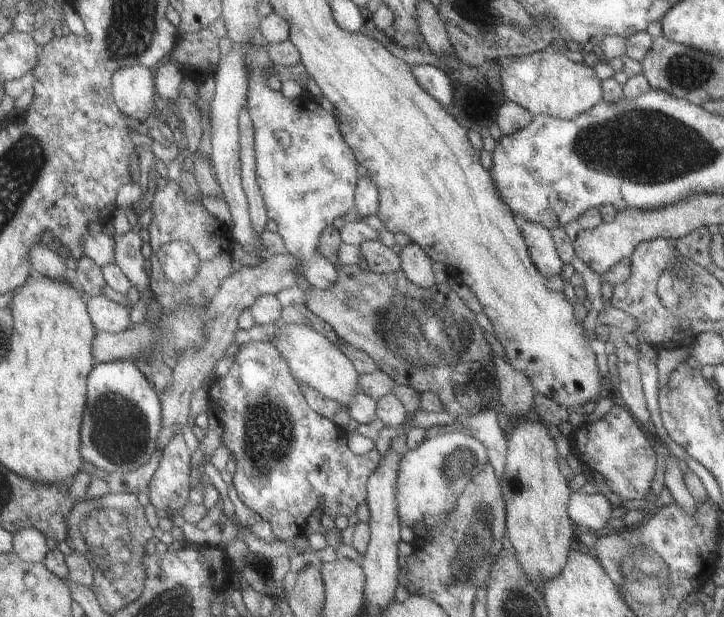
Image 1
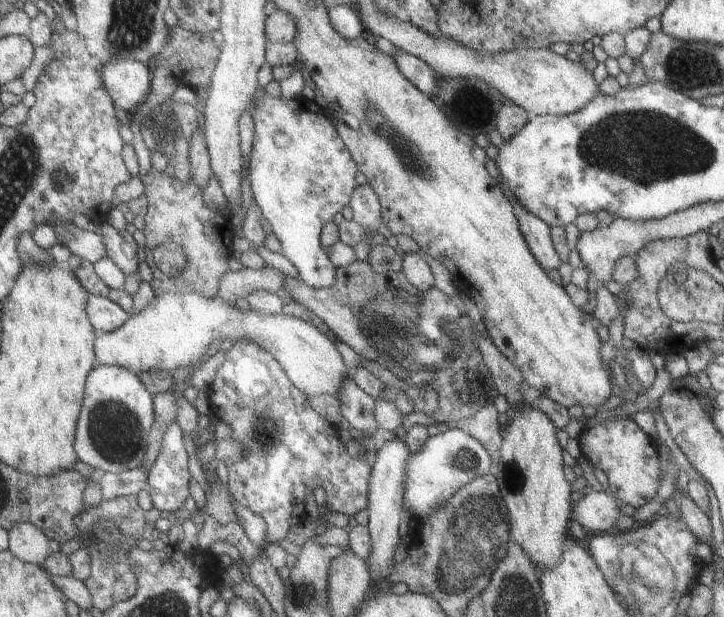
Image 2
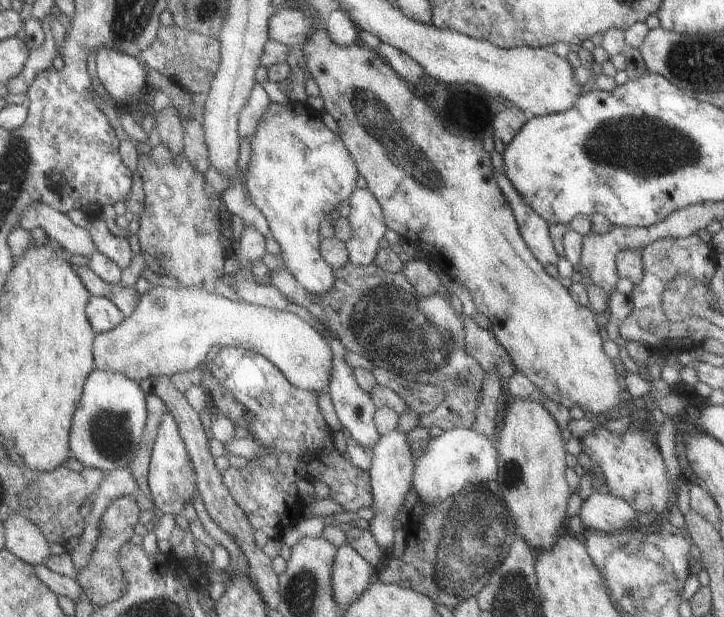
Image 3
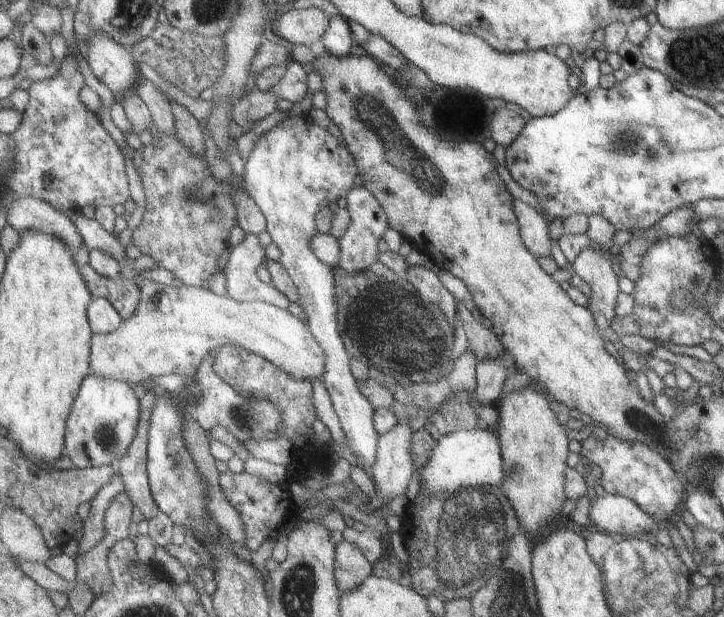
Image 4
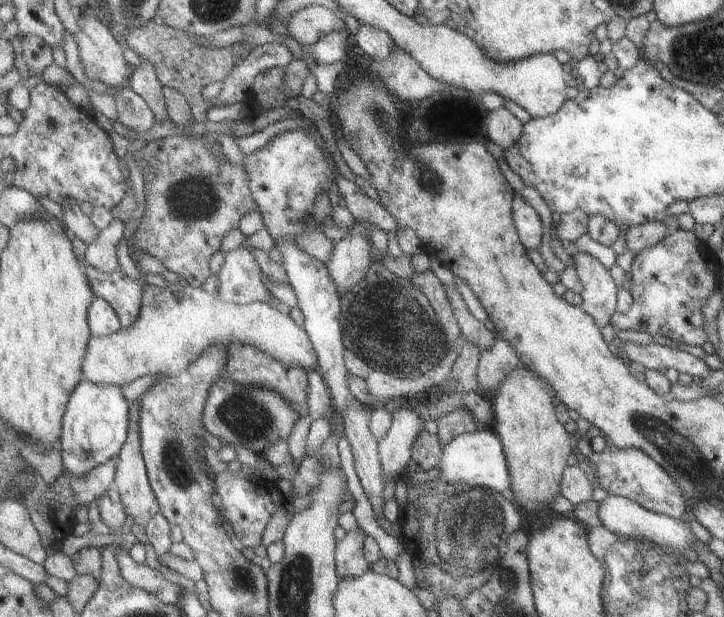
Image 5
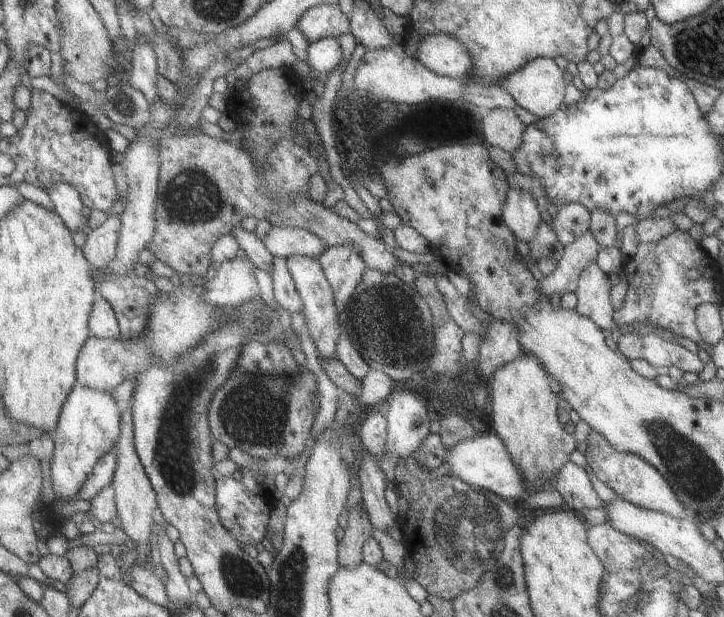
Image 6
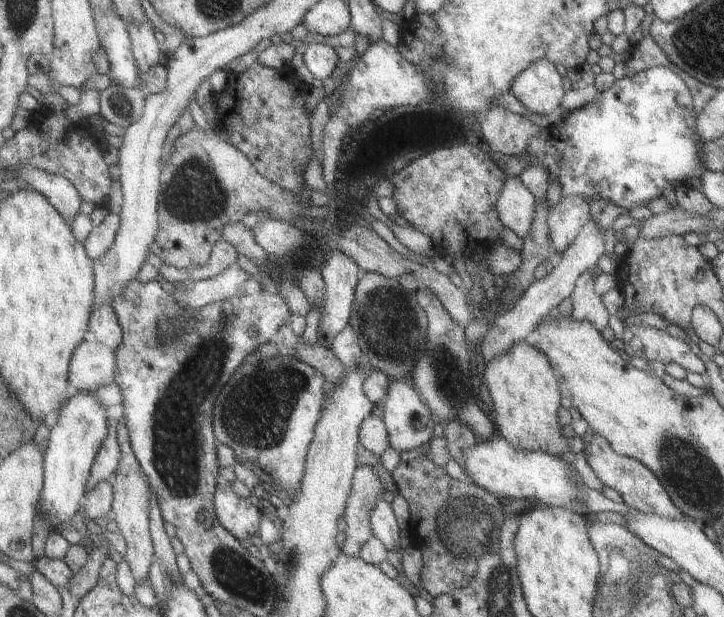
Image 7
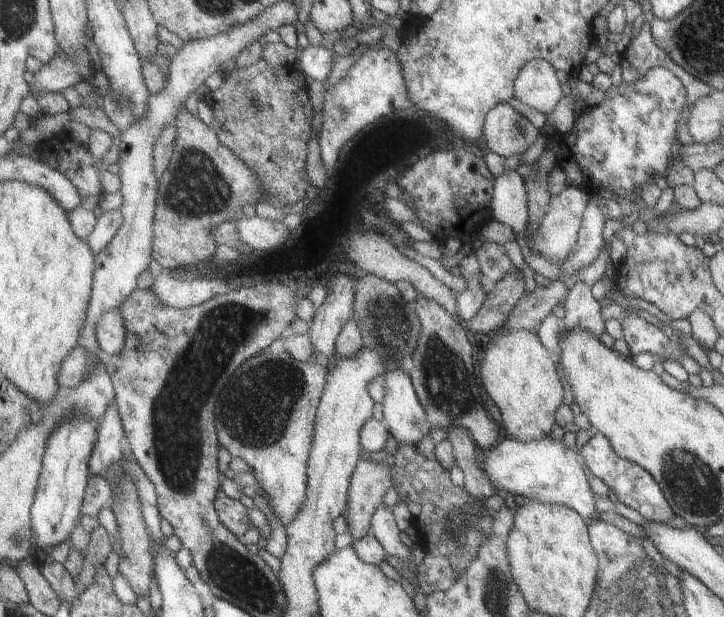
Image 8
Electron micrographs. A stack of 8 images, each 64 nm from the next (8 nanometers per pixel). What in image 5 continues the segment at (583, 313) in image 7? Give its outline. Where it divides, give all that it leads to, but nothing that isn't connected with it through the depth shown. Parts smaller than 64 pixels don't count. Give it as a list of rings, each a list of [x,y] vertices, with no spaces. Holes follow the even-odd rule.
[[[575,254],[574,268],[581,286],[578,308],[601,329],[610,323],[615,311],[617,288],[608,270],[590,254]]]

